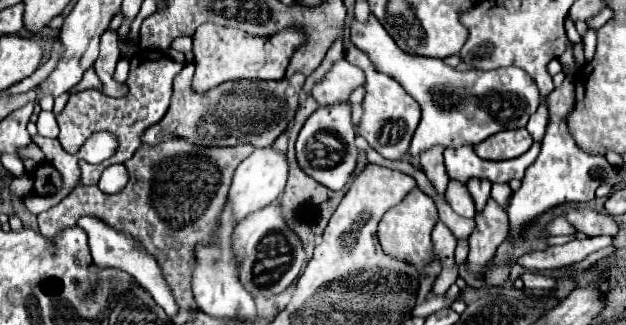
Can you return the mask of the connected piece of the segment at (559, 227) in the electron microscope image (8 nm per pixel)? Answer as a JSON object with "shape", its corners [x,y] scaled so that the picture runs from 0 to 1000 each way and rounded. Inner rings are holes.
{"shape":[[[891,668],[875,692],[875,717],[879,723],[914,723],[914,717],[920,717],[920,705],[911,680],[904,680],[901,668]]]}

